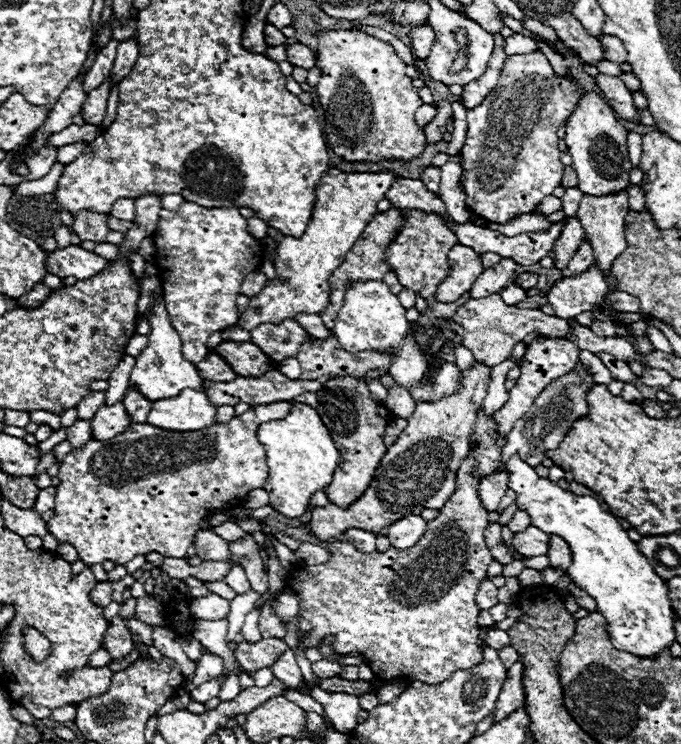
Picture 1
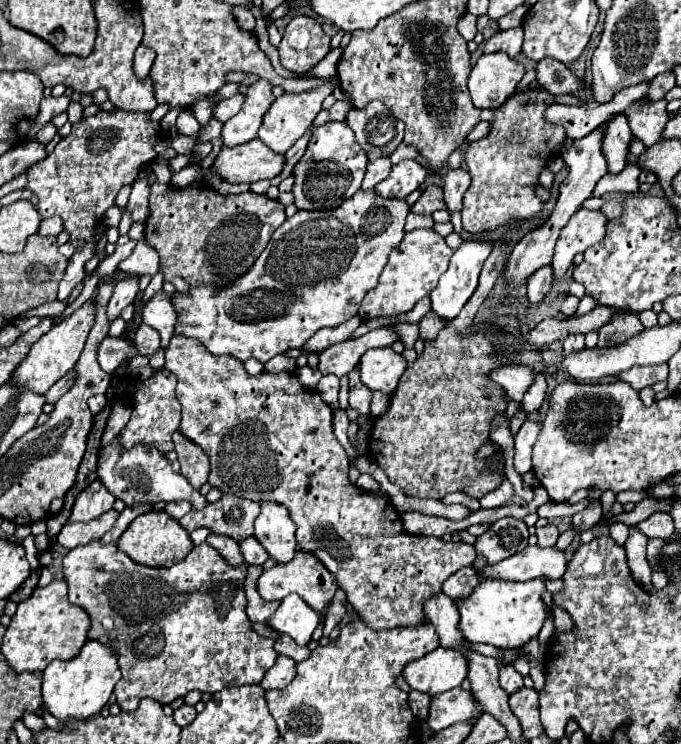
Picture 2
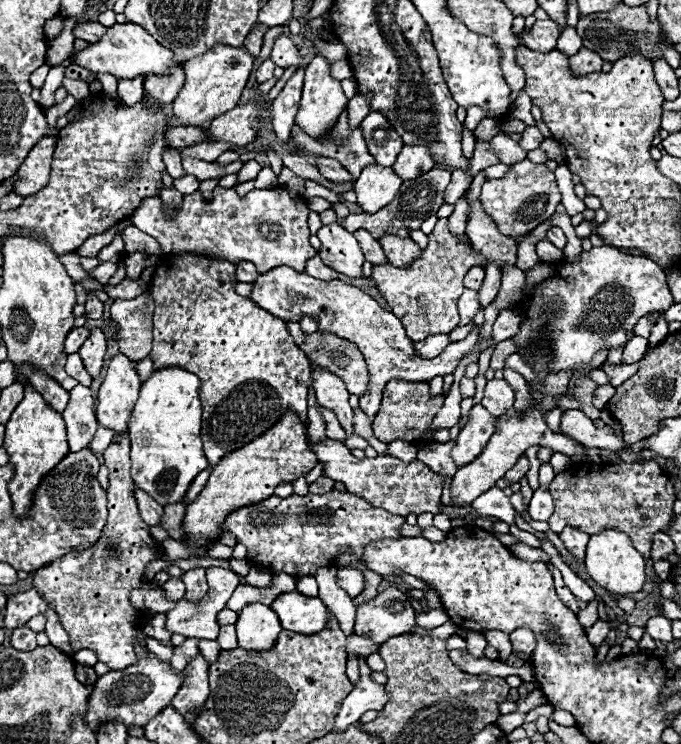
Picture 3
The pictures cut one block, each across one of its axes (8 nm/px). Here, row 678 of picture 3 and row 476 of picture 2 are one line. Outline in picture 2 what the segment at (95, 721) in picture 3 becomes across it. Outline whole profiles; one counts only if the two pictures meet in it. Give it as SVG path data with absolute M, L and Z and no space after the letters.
M114 438L110 444L100 448L98 454L98 468L96 468L98 480L116 496L120 498L126 506L132 506L136 502L170 502L170 500L190 500L192 508L202 510L206 506L206 498L182 478L182 474L174 472L170 466L170 460L160 454L156 448L136 444L130 450L122 450L122 444L118 438Z

